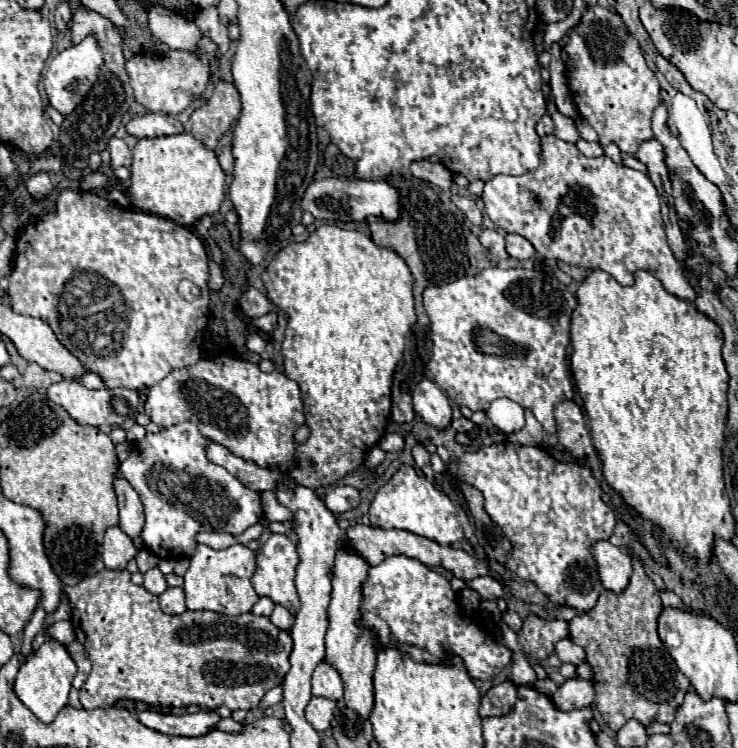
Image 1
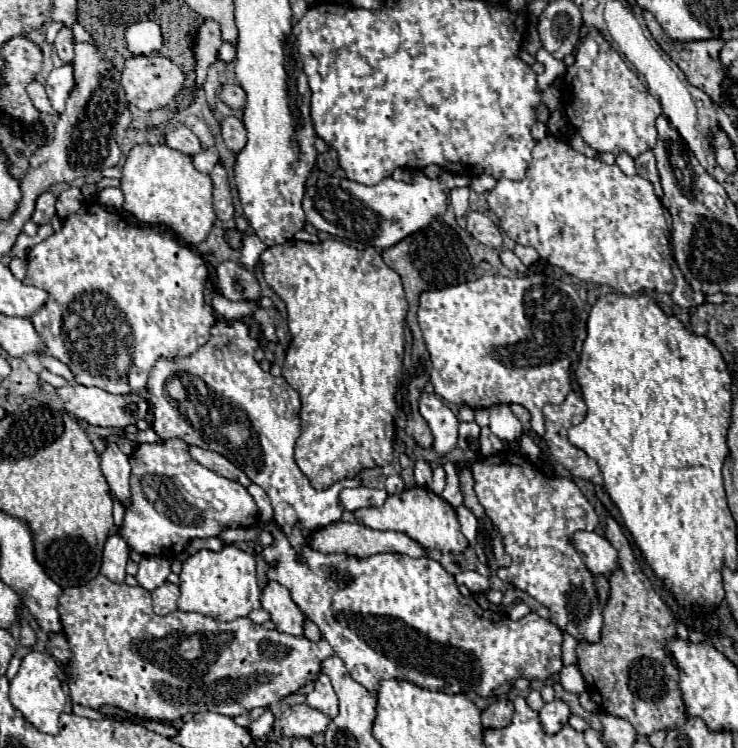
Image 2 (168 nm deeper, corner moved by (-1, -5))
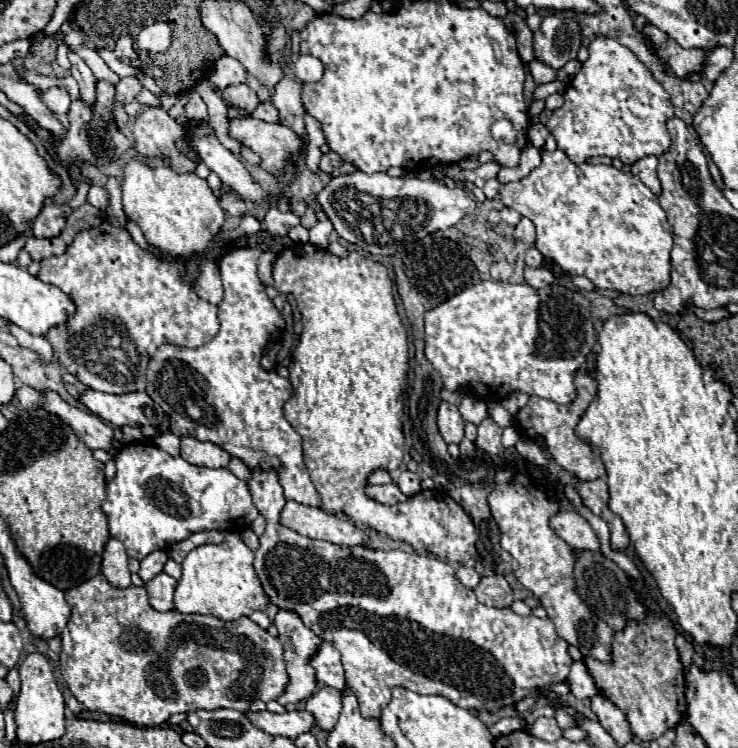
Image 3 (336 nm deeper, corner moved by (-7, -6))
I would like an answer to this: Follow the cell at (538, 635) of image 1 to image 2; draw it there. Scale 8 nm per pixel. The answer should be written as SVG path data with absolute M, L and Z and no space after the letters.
M278 526L274 532L272 532L272 538L274 542L270 546L266 546L262 550L262 556L266 560L266 578L270 582L278 582L282 586L288 588L292 600L296 602L296 606L302 610L302 614L312 620L322 636L330 642L330 646L334 648L334 652L342 658L348 674L358 682L362 684L366 690L370 690L372 694L378 692L380 688L380 680L388 680L388 678L398 678L398 680L406 680L406 682L414 682L416 686L420 688L426 688L426 690L434 690L434 692L446 692L446 694L468 694L468 692L476 692L478 696L482 698L488 698L490 692L494 696L502 696L506 692L510 692L514 680L518 678L528 678L528 680L546 680L554 674L558 674L562 670L562 630L558 630L558 626L554 626L552 622L540 618L536 612L530 612L528 616L520 618L520 620L510 620L508 616L502 616L498 612L492 612L492 610L484 610L476 600L474 596L462 596L460 590L458 590L458 584L454 580L452 574L448 574L440 562L432 560L432 558L410 558L406 554L374 554L374 556L366 556L366 558L356 558L356 556L348 556L348 554L324 554L324 552L318 552L310 546L302 546L300 552L296 552L292 548L292 544L288 542L288 536L284 534L284 530Z

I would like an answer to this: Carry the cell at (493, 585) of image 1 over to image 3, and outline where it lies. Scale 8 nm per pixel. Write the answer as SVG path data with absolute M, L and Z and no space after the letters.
M458 567L456 569L456 577L462 581L462 585L466 585L468 589L474 589L480 583L480 575L472 569L472 567Z

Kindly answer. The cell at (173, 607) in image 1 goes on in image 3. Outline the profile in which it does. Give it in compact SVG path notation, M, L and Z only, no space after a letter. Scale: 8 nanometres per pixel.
M166 573L156 575L152 581L146 583L150 605L156 611L172 611L174 609L174 591L176 591L176 579L172 579Z

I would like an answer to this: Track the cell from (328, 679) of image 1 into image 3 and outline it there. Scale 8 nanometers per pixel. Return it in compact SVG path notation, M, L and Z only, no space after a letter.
M320 687L308 701L306 711L314 715L318 727L324 731L330 731L336 725L336 719L340 717L340 691L334 687Z

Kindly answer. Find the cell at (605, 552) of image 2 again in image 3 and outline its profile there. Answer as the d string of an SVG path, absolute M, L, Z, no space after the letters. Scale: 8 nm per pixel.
M558 511L550 519L550 527L576 551L600 551L600 539L590 523L574 511Z

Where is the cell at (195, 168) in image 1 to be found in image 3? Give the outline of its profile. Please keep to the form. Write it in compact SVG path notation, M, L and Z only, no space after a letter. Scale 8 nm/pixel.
M132 159L124 169L122 203L124 203L124 213L140 225L146 241L166 251L170 257L190 257L194 253L202 253L224 225L224 211L220 209L218 199L208 187L206 179L200 179L196 173L176 173L168 165L150 167L142 159Z

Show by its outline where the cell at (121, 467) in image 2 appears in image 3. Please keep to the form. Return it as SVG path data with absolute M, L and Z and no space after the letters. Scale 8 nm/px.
M46 391L46 397L48 397L48 401L44 403L44 409L50 411L50 413L54 413L54 415L58 415L62 421L66 421L74 429L74 433L88 447L100 447L106 453L110 453L112 457L116 457L118 449L112 445L114 443L112 427L108 427L96 415L68 405L66 401L60 399L60 395L56 395L52 391Z

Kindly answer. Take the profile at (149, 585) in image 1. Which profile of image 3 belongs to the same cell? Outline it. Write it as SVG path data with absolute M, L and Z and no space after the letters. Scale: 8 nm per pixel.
M154 551L154 553L146 555L146 557L140 561L140 571L138 571L140 579L142 579L144 583L152 581L158 573L162 573L166 561L168 561L166 551Z

